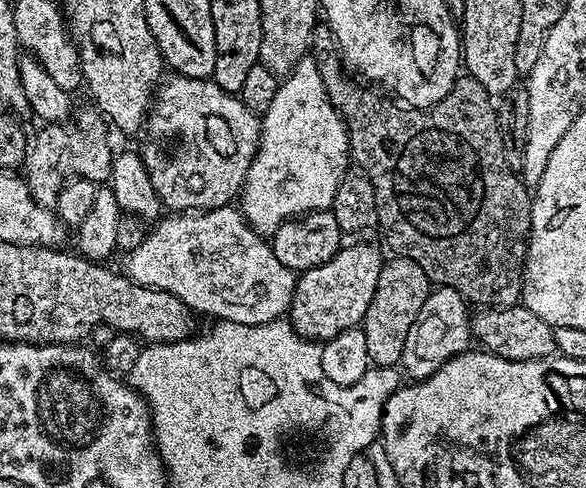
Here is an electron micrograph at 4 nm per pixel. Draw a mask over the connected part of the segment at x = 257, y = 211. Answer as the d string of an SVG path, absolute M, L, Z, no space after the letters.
M306 56L281 81L274 104L270 104L268 111L262 115L260 146L256 149L239 195L239 209L257 234L270 236L283 222L299 220L316 210L331 210L338 184L342 184L349 170L348 128L334 104L330 104L330 96L326 96L326 84L322 84L322 76L318 76L318 64L314 64L311 56Z

